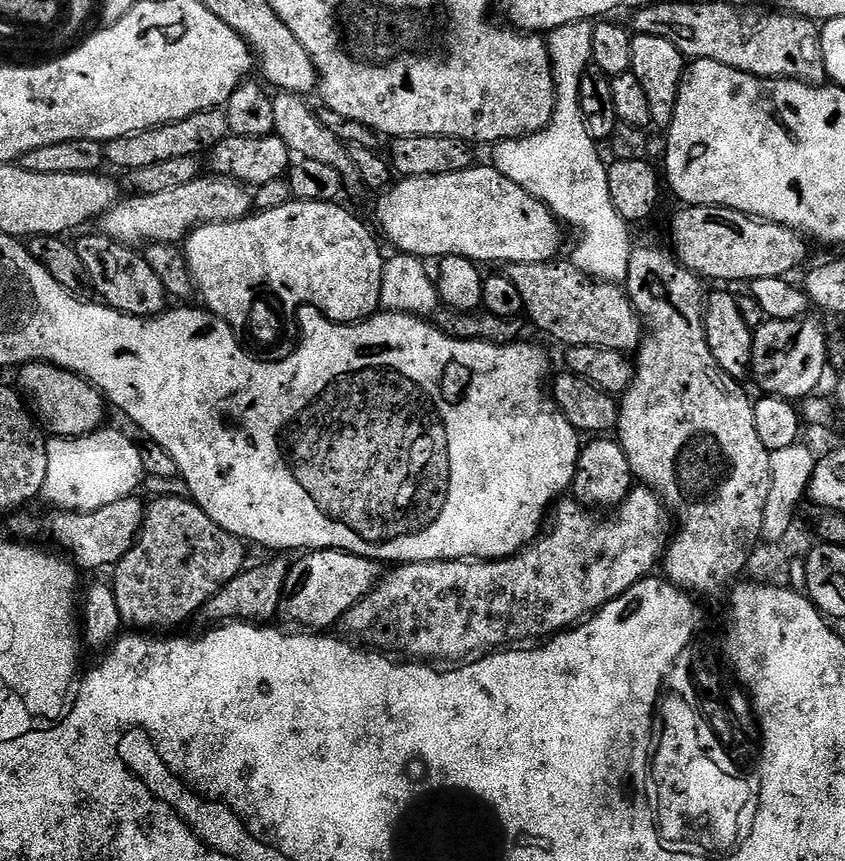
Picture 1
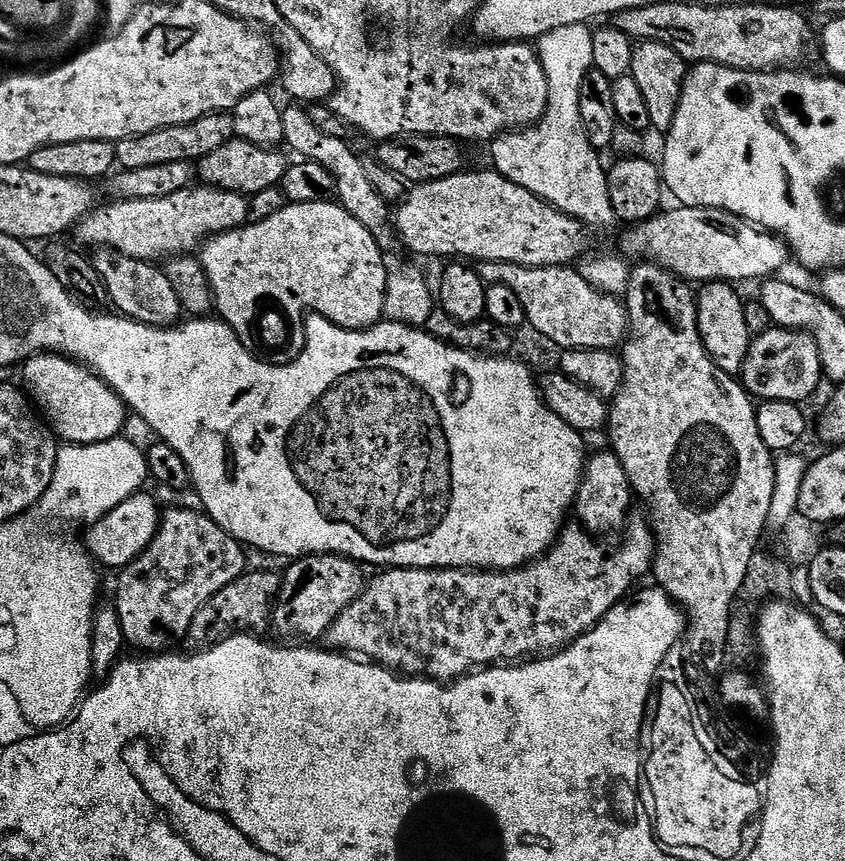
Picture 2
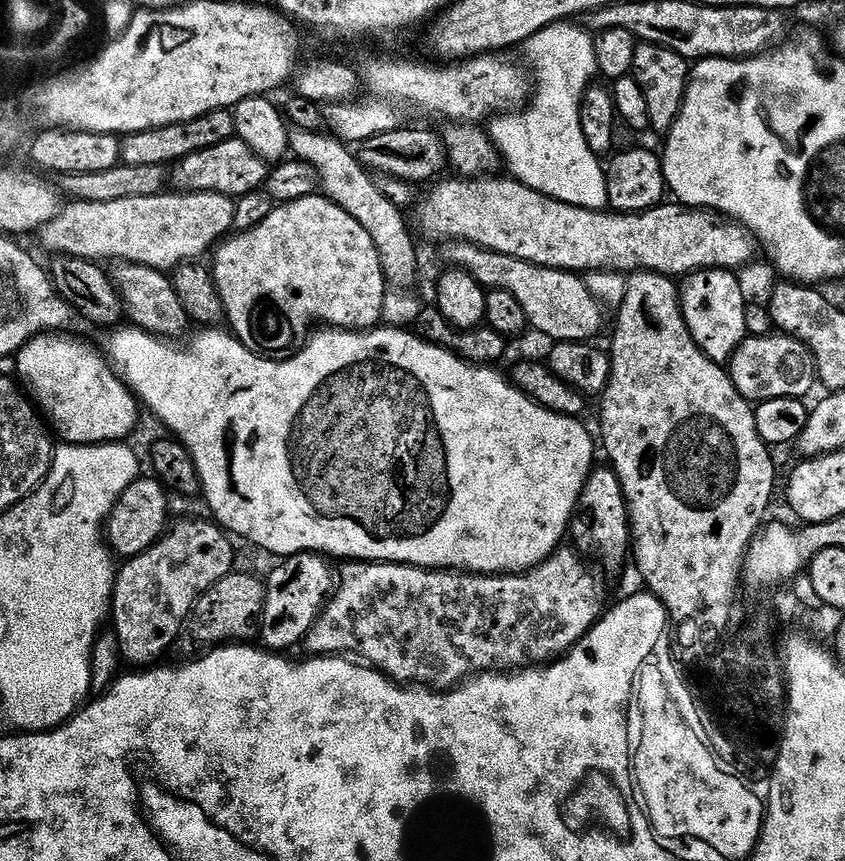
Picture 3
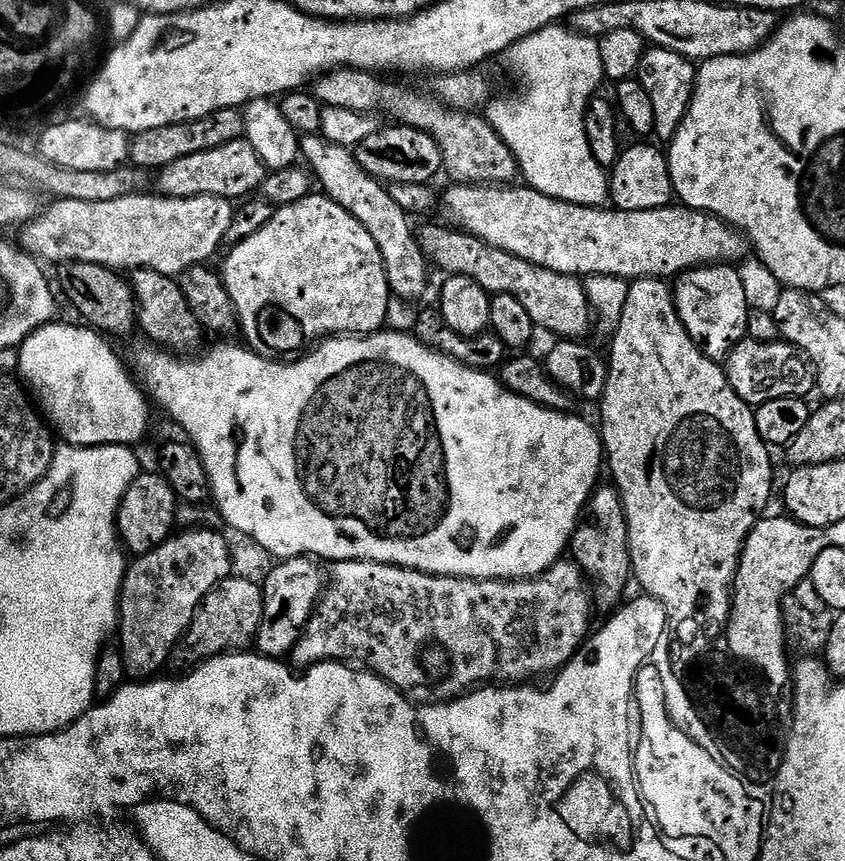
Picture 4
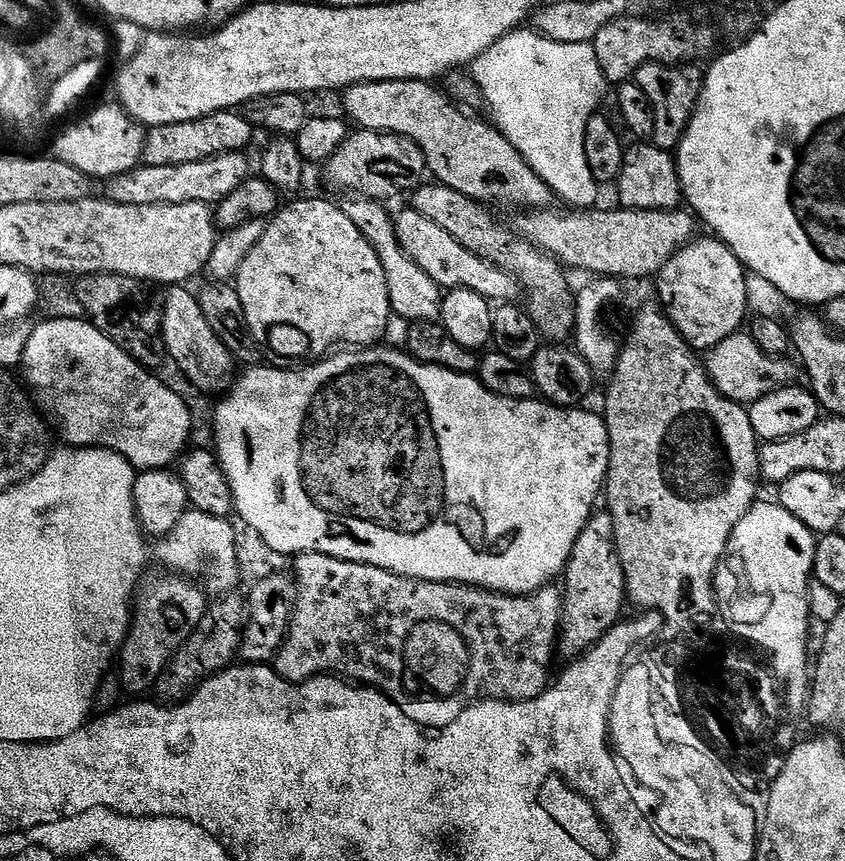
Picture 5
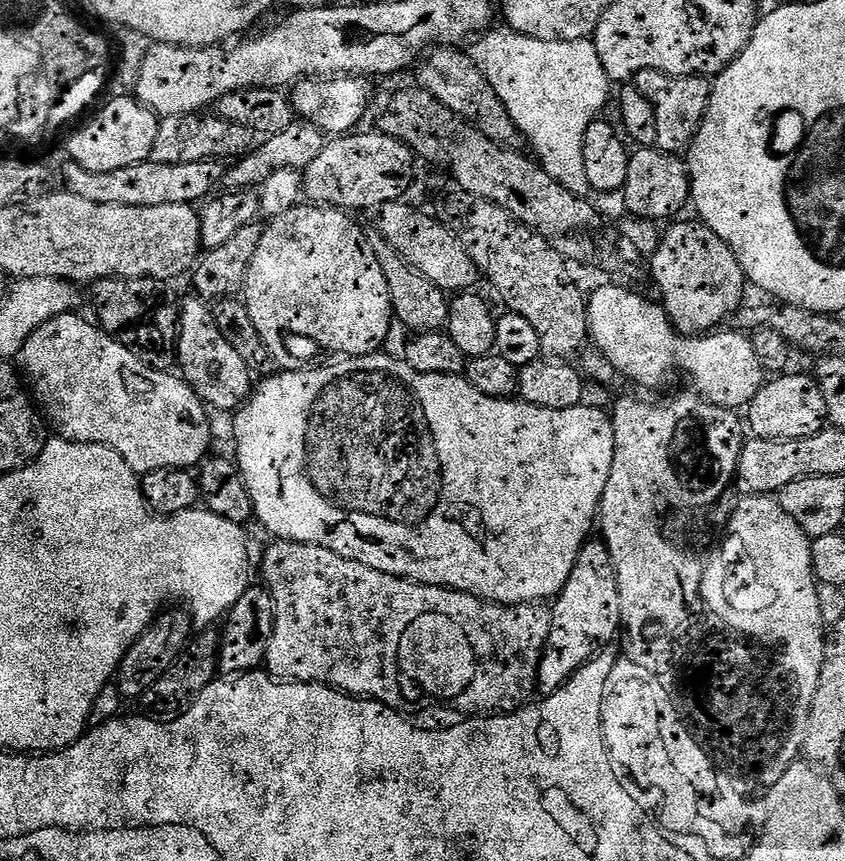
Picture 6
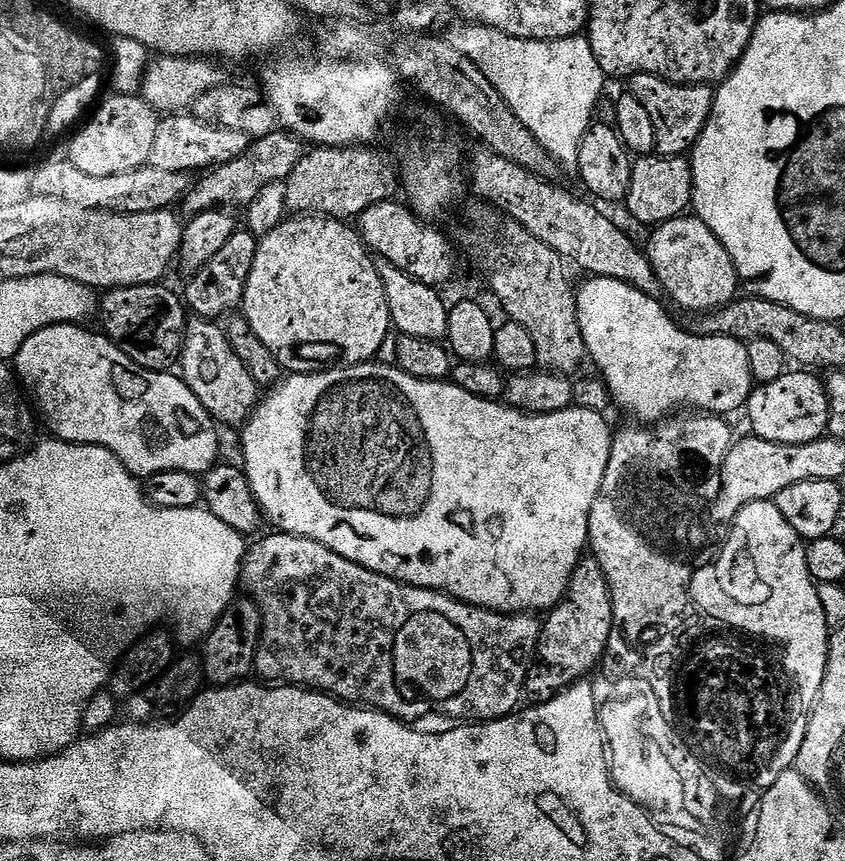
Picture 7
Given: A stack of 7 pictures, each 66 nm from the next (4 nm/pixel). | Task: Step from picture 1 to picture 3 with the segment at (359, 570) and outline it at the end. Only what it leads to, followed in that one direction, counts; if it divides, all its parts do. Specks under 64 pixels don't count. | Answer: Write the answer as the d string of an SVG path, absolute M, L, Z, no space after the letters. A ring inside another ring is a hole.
M320 554L289 556L266 576L268 597L264 603L264 616L260 620L259 639L265 649L277 654L299 645L308 631L316 625L326 601L333 595L338 580L332 577L329 561Z

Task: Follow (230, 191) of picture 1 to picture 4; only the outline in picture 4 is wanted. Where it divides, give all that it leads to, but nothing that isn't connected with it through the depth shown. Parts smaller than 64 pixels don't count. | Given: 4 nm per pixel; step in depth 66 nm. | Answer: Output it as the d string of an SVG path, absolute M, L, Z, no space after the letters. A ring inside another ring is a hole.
M137 194L126 198L114 198L114 202L74 202L73 200L52 200L45 212L37 211L19 229L18 244L28 255L49 260L55 266L65 264L97 264L113 270L139 270L148 268L163 276L181 277L185 271L196 265L207 265L211 256L226 241L226 230L234 215L233 201L217 196L198 198L170 198L159 194L144 196Z

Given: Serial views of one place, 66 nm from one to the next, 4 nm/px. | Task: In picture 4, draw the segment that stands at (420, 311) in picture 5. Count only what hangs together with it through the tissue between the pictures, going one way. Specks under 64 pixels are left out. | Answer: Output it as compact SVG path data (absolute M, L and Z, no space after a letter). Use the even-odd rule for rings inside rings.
M318 134L301 139L301 155L314 168L317 181L322 182L323 193L338 202L352 217L362 223L382 254L389 291L399 300L417 303L428 288L429 265L424 259L419 239L411 230L409 215L393 200L391 191L381 182L362 170L351 149L331 144Z

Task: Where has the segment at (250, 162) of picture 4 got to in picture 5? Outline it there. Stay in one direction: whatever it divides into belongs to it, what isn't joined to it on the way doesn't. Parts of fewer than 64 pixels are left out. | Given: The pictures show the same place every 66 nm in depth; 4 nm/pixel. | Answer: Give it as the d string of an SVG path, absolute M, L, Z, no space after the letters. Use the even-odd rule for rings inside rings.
M231 152L202 162L182 162L182 166L150 166L144 164L121 176L113 176L107 181L107 199L115 204L134 206L158 206L159 204L185 204L198 202L215 206L244 187L250 178L248 160L244 152Z

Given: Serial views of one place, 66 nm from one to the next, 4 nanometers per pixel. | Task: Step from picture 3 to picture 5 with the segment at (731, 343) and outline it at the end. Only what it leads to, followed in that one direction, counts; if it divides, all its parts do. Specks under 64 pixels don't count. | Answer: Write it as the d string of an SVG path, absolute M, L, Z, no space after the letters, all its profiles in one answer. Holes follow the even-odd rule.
M694 238L668 259L654 277L658 303L684 341L697 353L707 354L726 338L737 335L749 315L746 284L749 273L719 238Z

